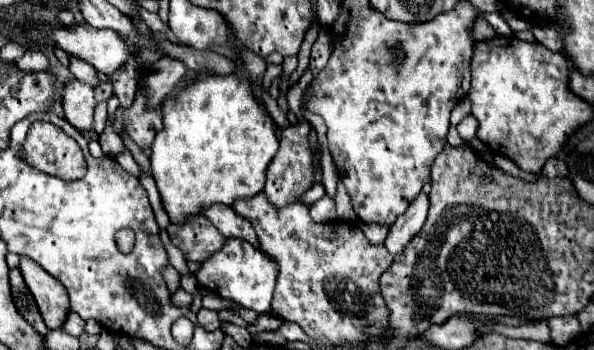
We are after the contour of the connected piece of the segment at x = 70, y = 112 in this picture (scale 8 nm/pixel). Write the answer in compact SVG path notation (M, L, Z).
M72 80L66 84L64 92L64 112L68 122L80 132L90 132L94 128L94 88L86 82Z

